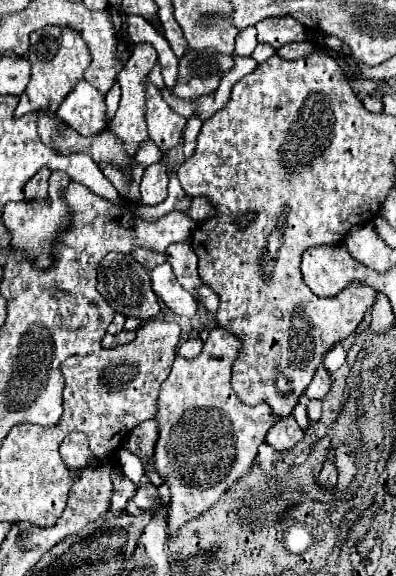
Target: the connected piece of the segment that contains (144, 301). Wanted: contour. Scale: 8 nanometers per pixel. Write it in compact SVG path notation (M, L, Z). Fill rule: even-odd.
M136 249L134 255L124 255L124 253L108 253L104 257L104 261L100 263L100 273L98 273L98 291L102 293L102 297L114 307L116 311L116 317L112 319L110 327L108 327L108 333L110 335L118 335L122 329L136 329L140 326L140 319L150 319L150 317L156 317L160 312L160 306L158 303L158 297L154 295L152 287L150 287L150 275L148 271L154 269L156 265L164 263L166 261L166 255L164 253L156 253L156 251L150 251L150 249Z

